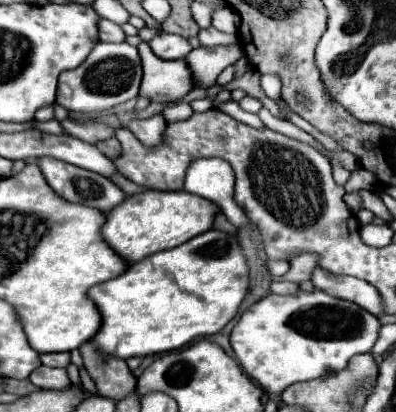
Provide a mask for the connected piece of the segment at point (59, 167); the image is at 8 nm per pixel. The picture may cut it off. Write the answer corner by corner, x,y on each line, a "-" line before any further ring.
41,157
37,165
51,189
71,203
83,203
107,213
125,199
125,193
109,177
99,173
67,165
53,157

